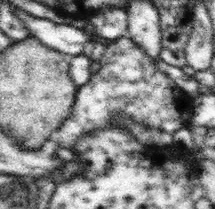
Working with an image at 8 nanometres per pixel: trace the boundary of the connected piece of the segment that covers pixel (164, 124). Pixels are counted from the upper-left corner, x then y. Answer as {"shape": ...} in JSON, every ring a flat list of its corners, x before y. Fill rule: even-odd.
{"shape":[[129,36,117,38,107,45,104,57,99,62,100,69,84,86,80,86,70,116,58,129,59,146,74,149,74,144,82,136,94,130,126,129,124,124,116,121,120,116,128,116,136,124,170,134,189,126,193,98,186,96,176,82,160,70]]}

